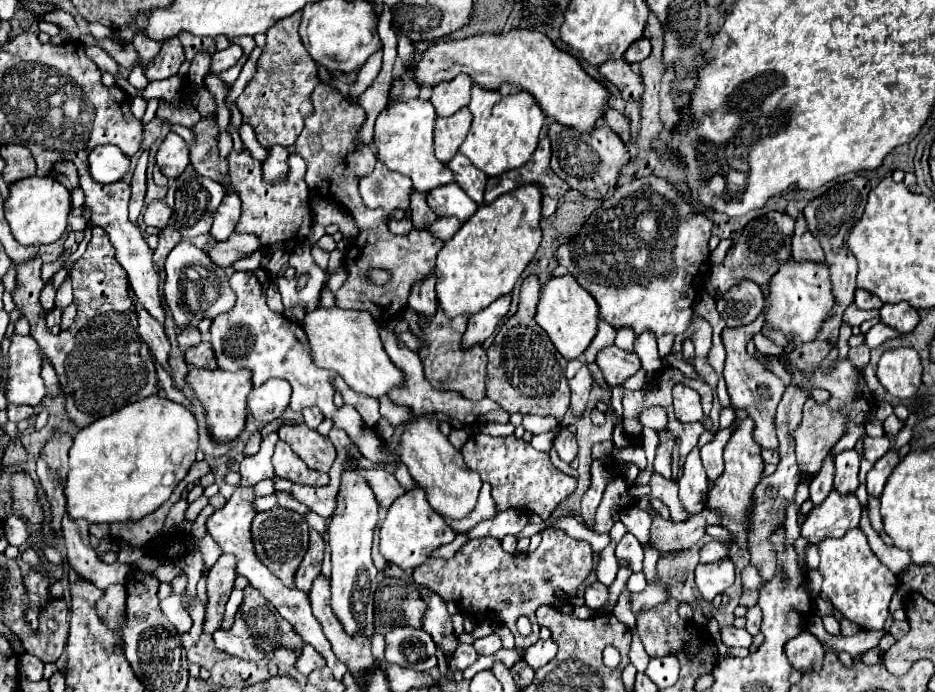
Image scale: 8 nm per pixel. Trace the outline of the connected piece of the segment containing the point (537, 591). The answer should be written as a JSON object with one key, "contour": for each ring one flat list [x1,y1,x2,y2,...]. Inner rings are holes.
{"contour":[[544,529,542,543,534,553,506,553,498,539,482,537,468,541,452,559,430,559,424,565,418,565,412,571,412,577,416,583,438,593,446,603,456,603,460,613,468,613,474,623,494,621,496,625,506,625,516,637,516,647,528,649,540,633,540,625,534,615,536,609,540,605,548,605,556,589,566,595,576,595,578,587,592,571,593,563,588,542,572,539,558,529],[520,615,526,615,532,621,532,633,528,637,522,637,516,631,516,619]]}

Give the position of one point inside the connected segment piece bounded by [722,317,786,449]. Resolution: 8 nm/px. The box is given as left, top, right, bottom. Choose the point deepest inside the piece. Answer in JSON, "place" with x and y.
{"place":[758,391]}

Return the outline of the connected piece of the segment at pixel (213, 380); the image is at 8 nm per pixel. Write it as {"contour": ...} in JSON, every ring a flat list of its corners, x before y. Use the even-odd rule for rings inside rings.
{"contour":[[200,343,194,349,188,349,184,353,184,359,188,365,194,365,186,379,206,409,206,423,212,437,220,443,234,441,242,433,246,423,246,415,248,415,246,405,248,405,248,393,252,391,252,373,248,373,248,369,238,369,234,373,216,369,218,365,210,343],[196,367,204,367,204,369,196,369]]}

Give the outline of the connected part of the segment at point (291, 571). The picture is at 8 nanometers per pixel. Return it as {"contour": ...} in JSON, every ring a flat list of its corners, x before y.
{"contour":[[284,507,256,513,252,521,252,541,258,559,268,565,268,569,288,587,292,587,292,577,296,577,296,569,300,567,300,561,304,559,304,553,308,549,308,531,310,527,302,519,302,515]]}

